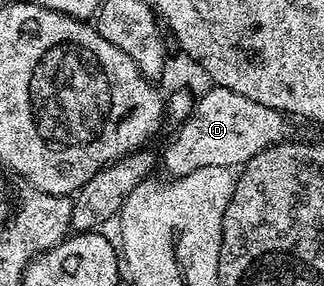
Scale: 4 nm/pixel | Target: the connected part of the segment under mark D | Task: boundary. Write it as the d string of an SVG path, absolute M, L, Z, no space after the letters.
M213 85L212 90L205 92L201 98L195 99L190 116L185 122L179 123L176 139L169 144L162 154L162 166L164 162L165 175L179 176L189 174L203 166L226 166L229 168L243 167L258 152L262 152L268 146L274 146L277 142L285 141L289 137L289 119L274 108L266 108L266 104L258 104L238 92L230 92L230 88L222 88Z

